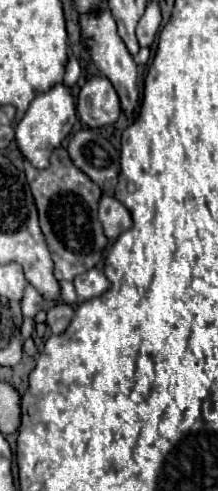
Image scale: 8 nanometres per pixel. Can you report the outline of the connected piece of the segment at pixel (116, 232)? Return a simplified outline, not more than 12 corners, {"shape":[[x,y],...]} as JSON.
{"shape":[[111,195],[99,201],[107,239],[133,225],[127,207]]}

